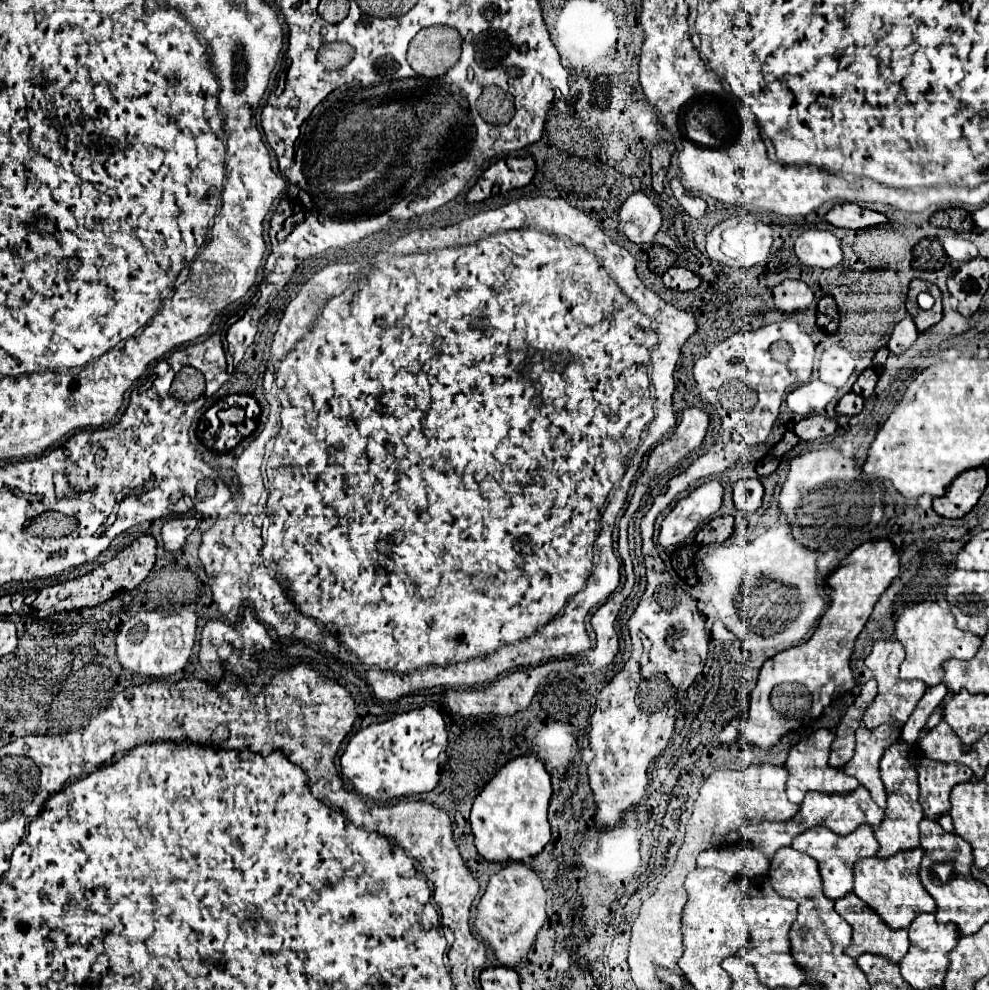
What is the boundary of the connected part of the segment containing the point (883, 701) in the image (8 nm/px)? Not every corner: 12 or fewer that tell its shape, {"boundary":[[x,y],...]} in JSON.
{"boundary":[[875,642],[865,666],[879,684],[865,728],[907,722],[927,686],[901,680],[901,642]]}

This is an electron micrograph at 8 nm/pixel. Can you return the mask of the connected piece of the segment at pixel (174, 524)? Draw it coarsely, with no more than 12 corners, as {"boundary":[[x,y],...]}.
{"boundary":[[171,518],[163,524],[167,550],[181,550],[197,520]]}

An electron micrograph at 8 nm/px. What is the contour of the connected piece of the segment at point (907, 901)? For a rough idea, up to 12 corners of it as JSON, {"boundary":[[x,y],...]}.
{"boundary":[[923,852],[855,862],[853,892],[893,930],[935,912]]}

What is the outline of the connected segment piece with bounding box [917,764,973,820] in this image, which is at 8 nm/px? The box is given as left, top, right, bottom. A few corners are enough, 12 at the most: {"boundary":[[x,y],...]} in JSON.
{"boundary":[[937,764],[919,774],[919,800],[927,818],[949,814],[953,786],[973,772]]}

